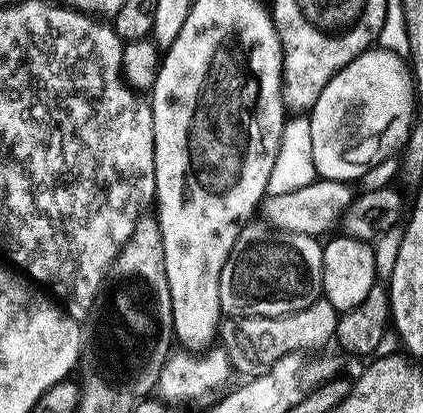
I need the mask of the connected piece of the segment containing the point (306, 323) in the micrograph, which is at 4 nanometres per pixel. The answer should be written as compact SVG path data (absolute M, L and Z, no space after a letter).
M318 299L312 301L306 309L300 309L294 313L288 313L282 317L225 317L219 325L219 337L221 333L220 348L227 351L229 362L234 370L242 373L242 378L252 379L263 375L279 359L283 359L292 353L304 354L304 349L321 349L328 341L332 342L337 336L337 318L339 310L330 301Z

